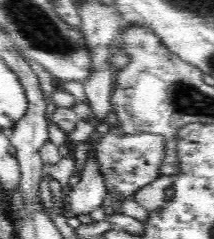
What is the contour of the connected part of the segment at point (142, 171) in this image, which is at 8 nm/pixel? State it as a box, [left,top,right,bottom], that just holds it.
[95,133,165,199]

